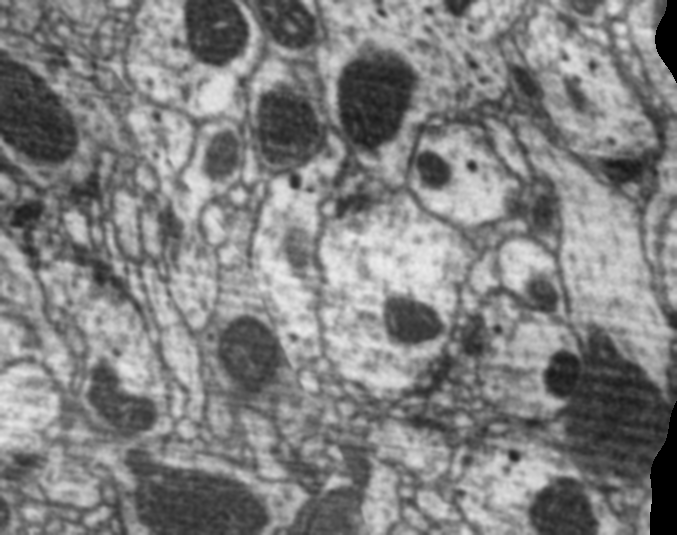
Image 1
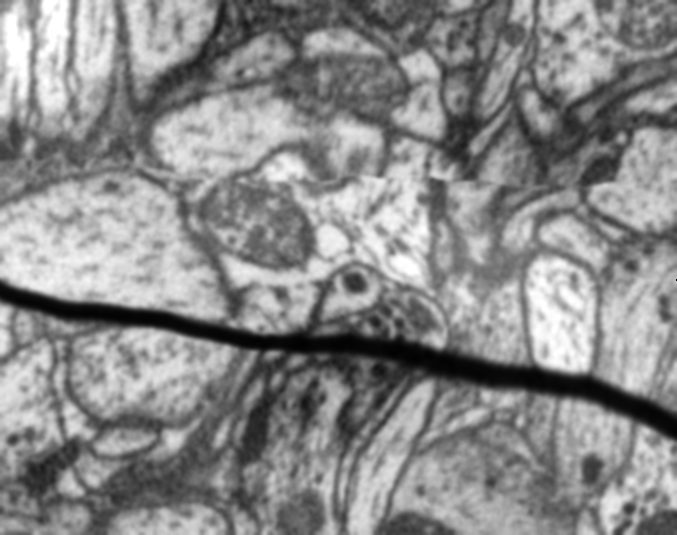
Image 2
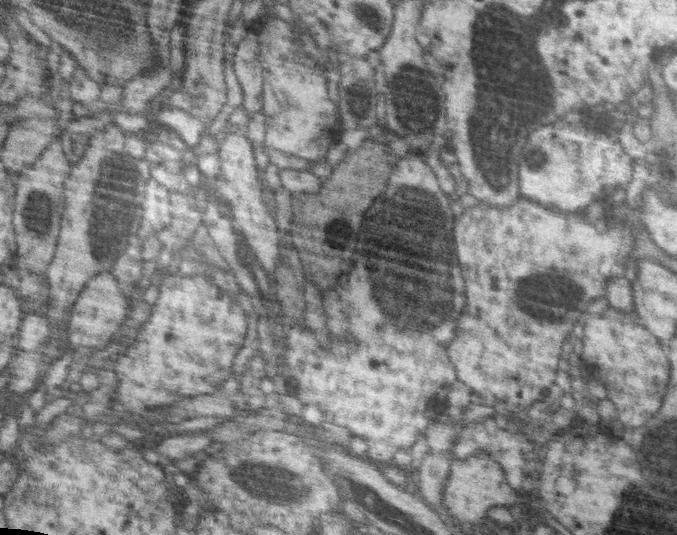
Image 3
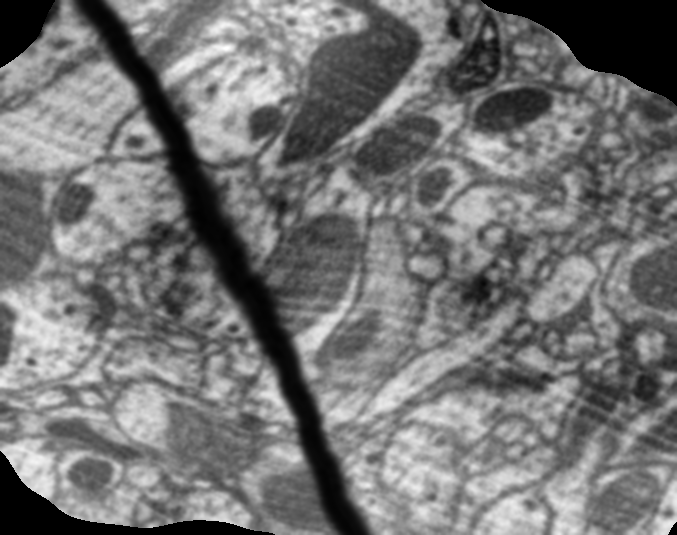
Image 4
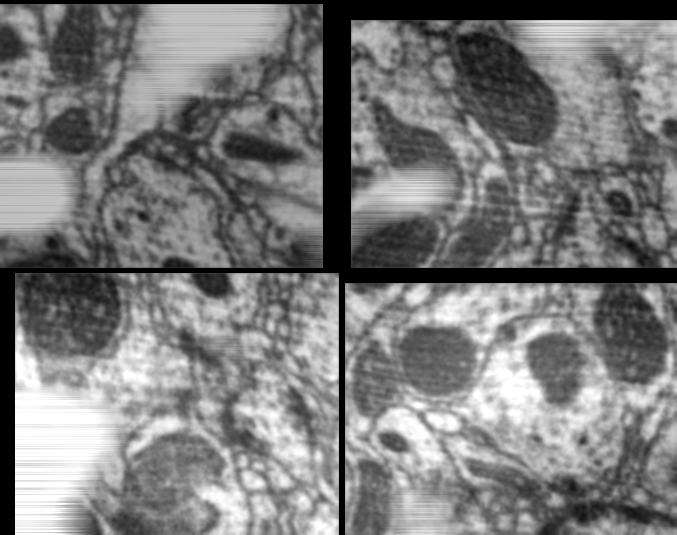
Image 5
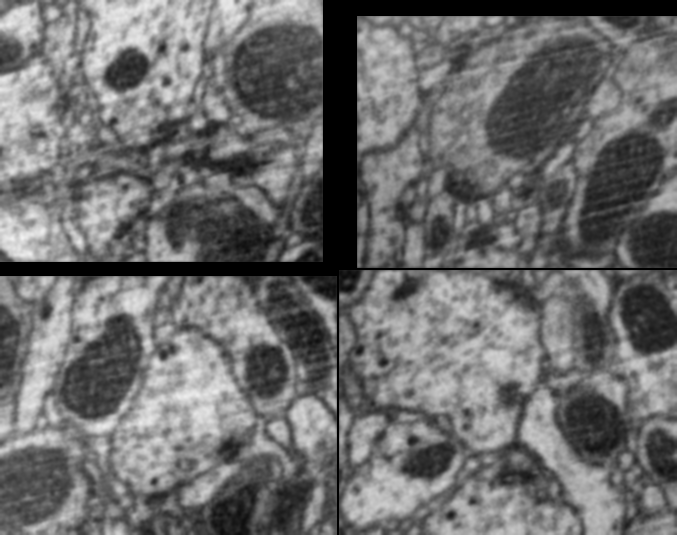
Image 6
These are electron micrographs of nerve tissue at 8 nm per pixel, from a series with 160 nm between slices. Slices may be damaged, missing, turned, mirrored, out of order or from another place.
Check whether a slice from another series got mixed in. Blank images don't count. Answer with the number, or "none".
2

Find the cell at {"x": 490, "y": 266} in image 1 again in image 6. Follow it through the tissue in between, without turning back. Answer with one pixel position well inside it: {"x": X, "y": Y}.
{"x": 59, "y": 37}

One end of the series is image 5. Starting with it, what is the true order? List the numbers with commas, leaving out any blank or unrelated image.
5, 6, 1, 4, 3

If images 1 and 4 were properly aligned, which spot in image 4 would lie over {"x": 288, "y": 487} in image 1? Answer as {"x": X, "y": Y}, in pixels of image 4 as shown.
{"x": 261, "y": 439}

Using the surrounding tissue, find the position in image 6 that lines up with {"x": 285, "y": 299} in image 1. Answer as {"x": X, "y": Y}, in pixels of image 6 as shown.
{"x": 227, "y": 31}

